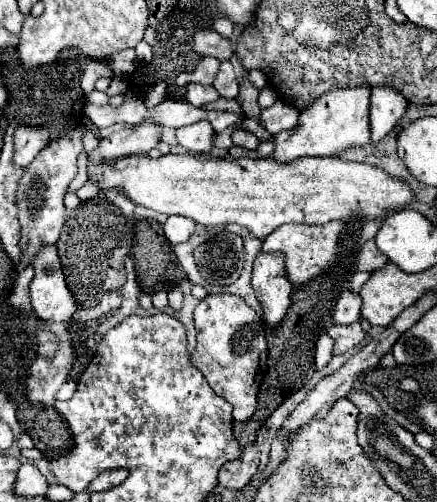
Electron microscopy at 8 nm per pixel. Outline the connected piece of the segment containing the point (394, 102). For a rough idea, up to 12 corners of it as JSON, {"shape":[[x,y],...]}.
{"shape":[[389,85],[371,91],[371,141],[397,127],[407,99]]}

